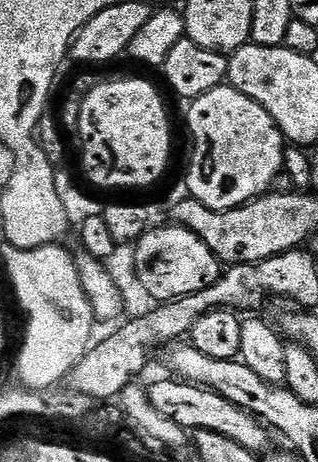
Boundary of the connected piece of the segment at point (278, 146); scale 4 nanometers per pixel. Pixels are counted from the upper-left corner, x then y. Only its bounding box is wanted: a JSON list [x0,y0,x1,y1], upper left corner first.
[187,85,285,211]

